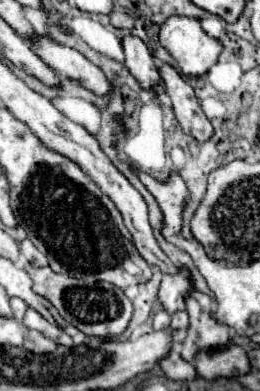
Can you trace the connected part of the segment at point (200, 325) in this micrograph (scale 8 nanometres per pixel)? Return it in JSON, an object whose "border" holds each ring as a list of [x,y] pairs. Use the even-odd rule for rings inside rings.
{"border":[[[191,288],[185,304],[189,314],[189,328],[181,346],[183,360],[193,362],[199,350],[223,348],[229,344],[229,326],[213,318],[213,300],[207,294]]]}

